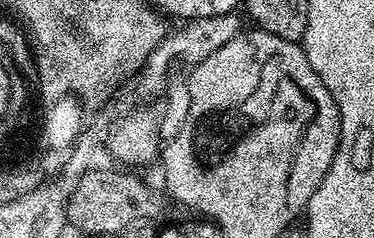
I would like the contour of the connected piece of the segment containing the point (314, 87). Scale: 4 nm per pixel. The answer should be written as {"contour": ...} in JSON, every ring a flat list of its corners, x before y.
{"contour":[[301,50,300,56,288,54,286,58,290,58,294,62,292,64,284,64,284,68,292,72,292,78,304,90,312,92,312,98,318,102,318,120,310,128,308,138,304,140,304,146,300,150,300,156,296,160,296,166,294,166,292,178,290,178,290,188,288,188,288,198,286,198,286,206,288,206,288,212,290,212,290,222,299,218,305,211,308,200,312,200,312,192,316,192,316,188,320,188,324,176,332,168,332,160,336,156,338,145,340,144,340,136,342,135,340,112,338,111,336,100,332,100,332,92,328,92,328,88,324,88,320,76,316,72,312,72,308,60,304,60,305,54,303,50]]}

